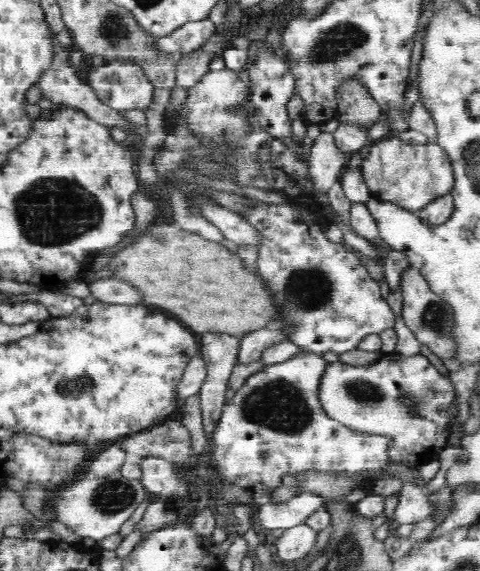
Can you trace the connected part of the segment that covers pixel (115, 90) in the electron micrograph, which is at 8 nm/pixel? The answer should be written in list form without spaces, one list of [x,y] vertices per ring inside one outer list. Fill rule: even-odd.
[[[109,61],[93,67],[85,81],[101,103],[119,112],[145,111],[153,101],[155,86],[145,72],[130,61]]]

